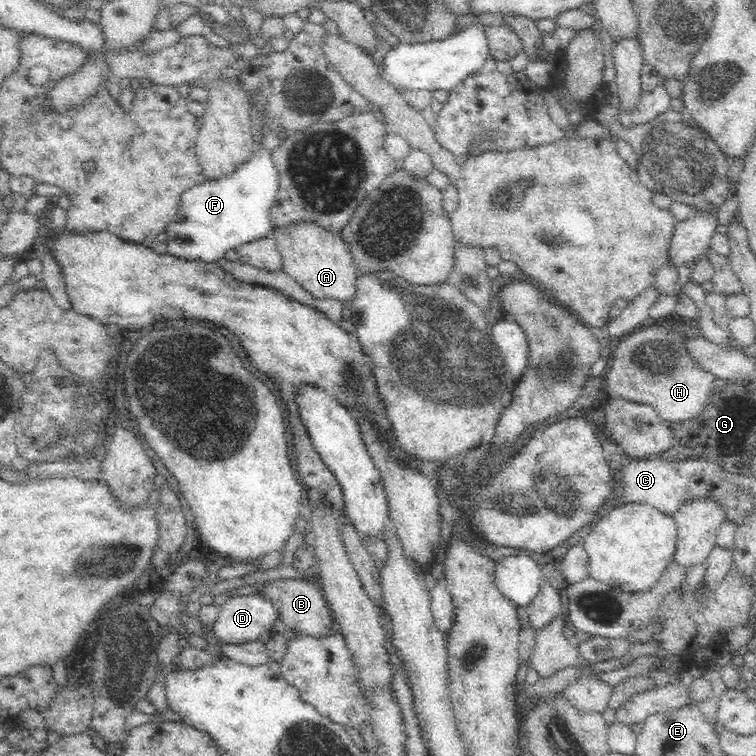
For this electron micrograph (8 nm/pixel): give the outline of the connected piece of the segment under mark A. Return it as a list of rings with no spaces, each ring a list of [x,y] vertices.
[[[302,223],[288,231],[272,232],[283,258],[283,267],[288,276],[314,300],[338,300],[352,302],[357,291],[357,272],[350,258],[350,249],[339,233],[326,232],[314,223]]]

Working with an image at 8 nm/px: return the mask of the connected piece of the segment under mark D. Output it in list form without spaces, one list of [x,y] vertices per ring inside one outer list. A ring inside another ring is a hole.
[[[242,595],[229,597],[225,602],[220,603],[218,618],[211,630],[212,636],[222,644],[240,644],[248,640],[259,638],[263,632],[271,629],[277,618],[274,607],[262,599],[260,595]]]

